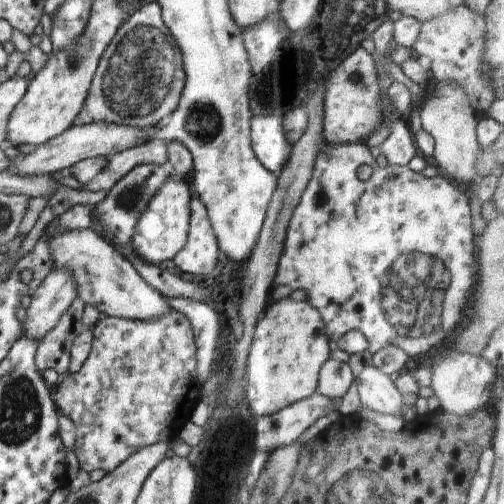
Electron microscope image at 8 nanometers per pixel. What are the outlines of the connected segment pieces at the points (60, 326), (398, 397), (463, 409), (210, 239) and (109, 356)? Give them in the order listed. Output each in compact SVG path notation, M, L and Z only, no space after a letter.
M80 297L74 298L70 308L61 314L56 326L38 341L34 364L42 373L52 369L64 377L70 366L70 348L74 339L83 331L82 314L85 304Z
M374 365L365 366L354 382L357 385L361 406L370 412L398 416L402 410L402 393L398 392L389 374Z
M452 354L433 362L430 388L445 413L464 416L488 406L497 375L498 370L480 355Z
M199 198L191 200L190 210L188 240L172 261L182 272L208 276L218 262L218 239L208 220L206 207Z
M168 310L168 314L164 314L160 318L154 318L154 320L130 320L102 315L98 322L94 324L92 334L92 350L90 350L86 362L84 362L82 368L77 373L70 375L76 383L74 384L76 388L74 390L62 390L58 383L52 389L52 395L59 412L64 416L68 416L76 427L76 441L73 450L76 453L80 468L88 473L96 469L104 470L105 473L108 473L112 472L117 466L120 466L124 460L137 450L158 442L169 442L171 439L180 438L182 428L192 418L193 408L204 399L202 394L204 386L196 373L196 343L193 331L191 330L191 324L182 312Z

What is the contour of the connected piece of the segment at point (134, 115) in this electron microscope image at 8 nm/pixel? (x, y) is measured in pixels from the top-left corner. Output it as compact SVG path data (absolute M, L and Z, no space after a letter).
M158 2L142 3L142 6L128 20L120 26L108 48L104 50L96 72L93 76L88 96L84 100L82 110L74 118L74 126L94 124L94 122L106 122L116 126L128 126L128 128L142 128L146 132L164 126L169 116L176 110L180 100L180 94L184 90L186 73L183 60L179 57L175 40L162 20L162 8Z

